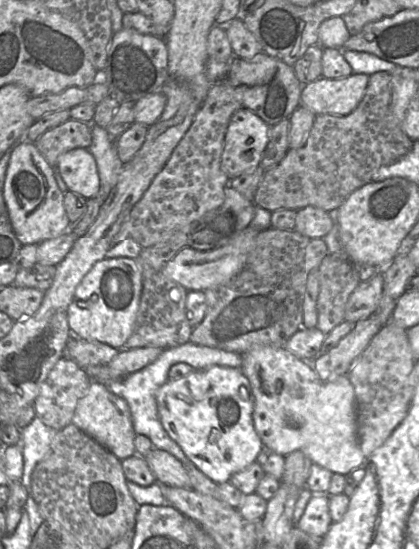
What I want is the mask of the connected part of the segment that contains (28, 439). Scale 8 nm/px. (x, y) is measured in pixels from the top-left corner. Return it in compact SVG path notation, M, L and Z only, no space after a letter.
M37 416L21 430L23 453L23 474L21 483L31 490L31 475L37 465L48 453L57 431L45 425Z

